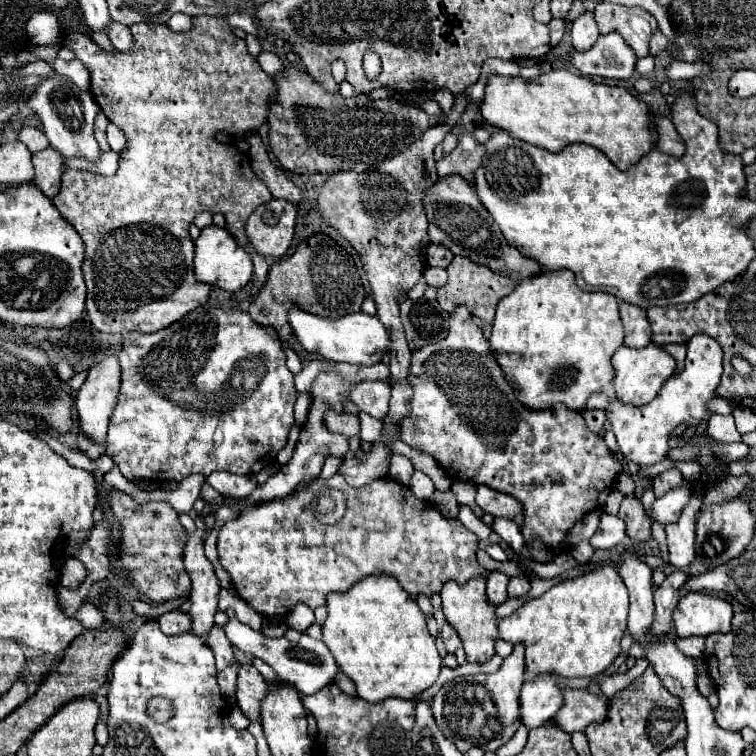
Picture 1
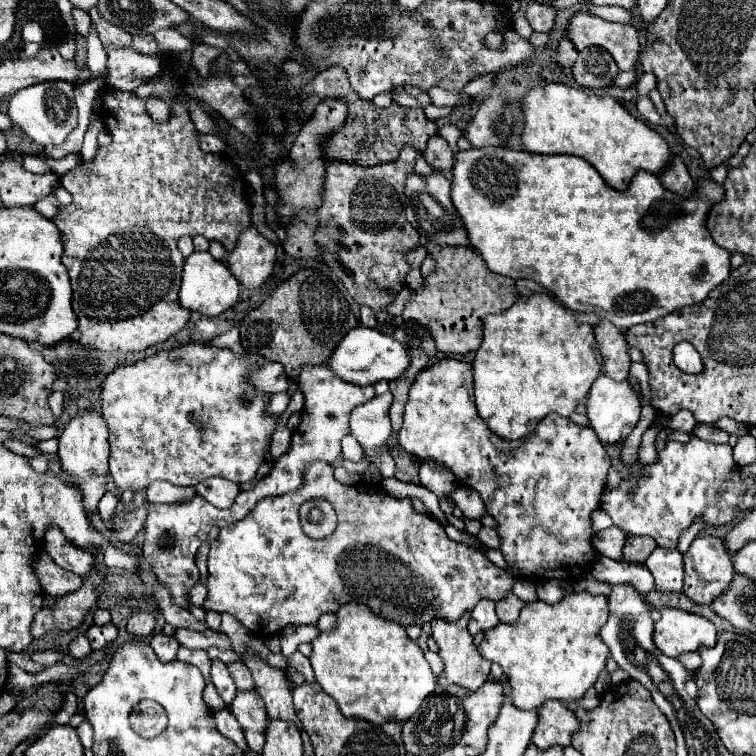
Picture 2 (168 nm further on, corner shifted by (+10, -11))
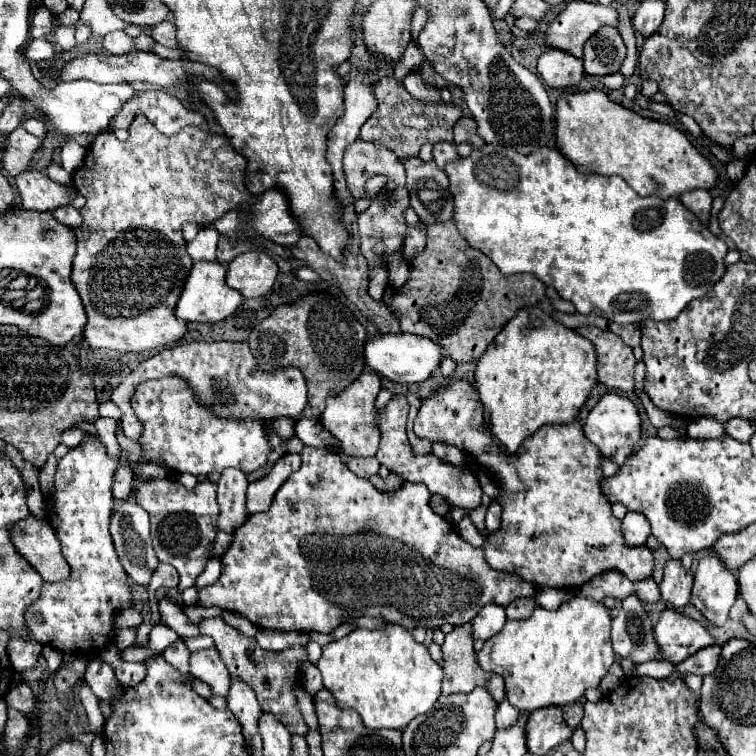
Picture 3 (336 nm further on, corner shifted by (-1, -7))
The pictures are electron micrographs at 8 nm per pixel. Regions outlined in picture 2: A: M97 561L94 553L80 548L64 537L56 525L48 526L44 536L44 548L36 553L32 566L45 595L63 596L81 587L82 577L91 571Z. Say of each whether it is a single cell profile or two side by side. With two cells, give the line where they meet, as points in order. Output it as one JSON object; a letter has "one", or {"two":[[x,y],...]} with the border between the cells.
{"A":{"two":[[44,547],[48,556],[56,564],[75,572],[81,577]]}}

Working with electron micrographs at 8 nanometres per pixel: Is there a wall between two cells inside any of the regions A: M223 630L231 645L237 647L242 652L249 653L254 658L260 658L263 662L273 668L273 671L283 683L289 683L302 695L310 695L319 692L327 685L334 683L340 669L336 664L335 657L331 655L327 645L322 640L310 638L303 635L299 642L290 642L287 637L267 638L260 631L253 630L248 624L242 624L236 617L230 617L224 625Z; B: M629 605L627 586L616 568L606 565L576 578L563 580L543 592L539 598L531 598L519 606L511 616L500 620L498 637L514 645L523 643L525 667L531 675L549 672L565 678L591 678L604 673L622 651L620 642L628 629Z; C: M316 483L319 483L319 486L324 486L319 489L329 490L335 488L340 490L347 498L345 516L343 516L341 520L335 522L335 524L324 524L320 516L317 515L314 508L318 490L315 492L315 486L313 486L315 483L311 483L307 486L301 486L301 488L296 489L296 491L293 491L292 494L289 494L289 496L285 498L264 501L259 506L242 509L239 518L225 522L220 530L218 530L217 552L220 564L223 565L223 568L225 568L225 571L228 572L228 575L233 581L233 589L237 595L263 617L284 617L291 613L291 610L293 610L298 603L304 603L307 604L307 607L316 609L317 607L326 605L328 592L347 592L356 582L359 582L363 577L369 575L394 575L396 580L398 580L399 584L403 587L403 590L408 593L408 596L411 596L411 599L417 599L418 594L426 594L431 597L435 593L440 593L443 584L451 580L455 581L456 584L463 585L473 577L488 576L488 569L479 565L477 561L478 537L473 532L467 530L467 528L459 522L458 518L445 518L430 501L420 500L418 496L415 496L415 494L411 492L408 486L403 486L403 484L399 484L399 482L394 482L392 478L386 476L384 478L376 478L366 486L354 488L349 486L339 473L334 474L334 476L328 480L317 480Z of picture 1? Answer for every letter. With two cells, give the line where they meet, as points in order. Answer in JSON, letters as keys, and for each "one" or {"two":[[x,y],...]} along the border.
{"A":"one","B":"one","C":"one"}

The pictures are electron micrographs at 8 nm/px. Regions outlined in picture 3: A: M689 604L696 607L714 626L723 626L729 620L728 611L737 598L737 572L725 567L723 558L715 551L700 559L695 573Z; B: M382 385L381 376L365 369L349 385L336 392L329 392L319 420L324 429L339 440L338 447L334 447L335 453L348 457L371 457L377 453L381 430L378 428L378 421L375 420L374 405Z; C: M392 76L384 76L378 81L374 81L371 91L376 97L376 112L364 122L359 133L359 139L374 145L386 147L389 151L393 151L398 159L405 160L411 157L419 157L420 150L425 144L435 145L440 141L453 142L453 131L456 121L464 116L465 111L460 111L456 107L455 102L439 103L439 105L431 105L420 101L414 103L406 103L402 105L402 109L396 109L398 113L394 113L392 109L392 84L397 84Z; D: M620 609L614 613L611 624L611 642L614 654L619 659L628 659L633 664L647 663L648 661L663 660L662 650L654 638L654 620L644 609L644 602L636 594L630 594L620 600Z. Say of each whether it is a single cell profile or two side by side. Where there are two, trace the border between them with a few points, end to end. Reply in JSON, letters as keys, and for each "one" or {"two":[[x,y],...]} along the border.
{"A":"one","B":"one","C":"one","D":"one"}

